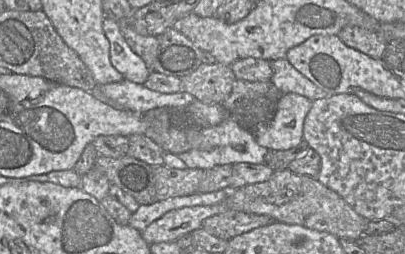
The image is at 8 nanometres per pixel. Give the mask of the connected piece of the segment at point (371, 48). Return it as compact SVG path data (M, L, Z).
M346 26L338 36L345 45L372 58L383 59L387 41L380 34L356 26Z

